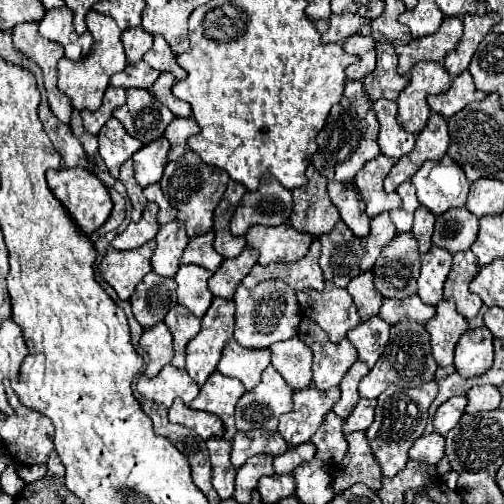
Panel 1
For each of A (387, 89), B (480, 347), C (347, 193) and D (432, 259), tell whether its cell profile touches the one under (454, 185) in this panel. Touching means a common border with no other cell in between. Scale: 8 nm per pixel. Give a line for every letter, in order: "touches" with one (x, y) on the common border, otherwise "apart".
A: apart
B: apart
C: apart
D: apart

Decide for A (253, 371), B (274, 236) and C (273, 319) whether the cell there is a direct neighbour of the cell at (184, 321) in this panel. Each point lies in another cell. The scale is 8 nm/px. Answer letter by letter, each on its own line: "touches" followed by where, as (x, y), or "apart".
A: apart
B: apart
C: apart

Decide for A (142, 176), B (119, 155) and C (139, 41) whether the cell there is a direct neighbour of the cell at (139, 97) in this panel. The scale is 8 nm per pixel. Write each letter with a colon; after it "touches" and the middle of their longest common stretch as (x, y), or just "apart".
A: touches (153, 140)
B: touches (126, 130)
C: apart

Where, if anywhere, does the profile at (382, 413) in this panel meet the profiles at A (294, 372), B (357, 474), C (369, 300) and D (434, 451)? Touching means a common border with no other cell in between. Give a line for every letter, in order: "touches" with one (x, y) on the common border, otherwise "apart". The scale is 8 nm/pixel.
A: apart
B: touches (372, 454)
C: apart
D: touches (411, 446)

